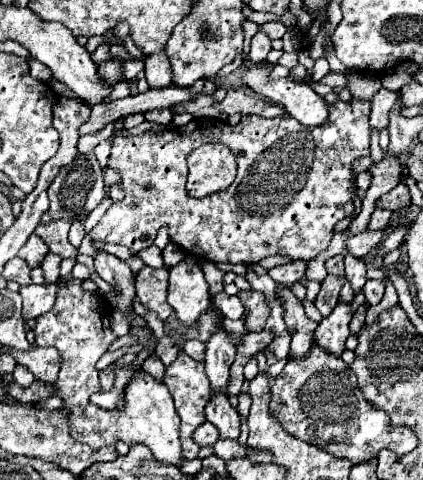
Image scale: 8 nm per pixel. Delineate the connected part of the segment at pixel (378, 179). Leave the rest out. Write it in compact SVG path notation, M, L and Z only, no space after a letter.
M385 154L381 162L375 162L369 170L371 174L371 186L363 198L363 208L359 212L359 216L353 220L353 224L347 228L349 236L351 234L357 234L357 232L363 232L367 230L367 224L369 224L369 218L375 210L375 204L377 200L387 194L397 182L399 182L399 176L401 176L401 162L397 156L393 154Z

